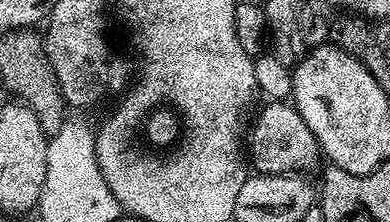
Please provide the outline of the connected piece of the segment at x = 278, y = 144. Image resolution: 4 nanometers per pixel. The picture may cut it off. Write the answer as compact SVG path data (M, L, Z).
M271 101L268 107L254 116L255 124L249 127L249 163L261 175L289 175L302 172L321 159L319 142L313 137L301 113L287 101Z

